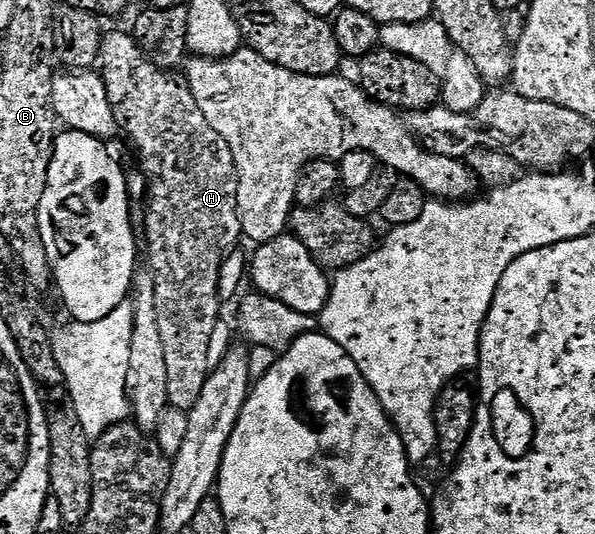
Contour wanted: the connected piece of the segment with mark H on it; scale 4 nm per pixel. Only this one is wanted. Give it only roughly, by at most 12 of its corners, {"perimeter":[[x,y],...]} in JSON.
{"perimeter":[[103,34],[146,177],[168,401],[200,401],[243,238],[228,141],[190,84]]}

